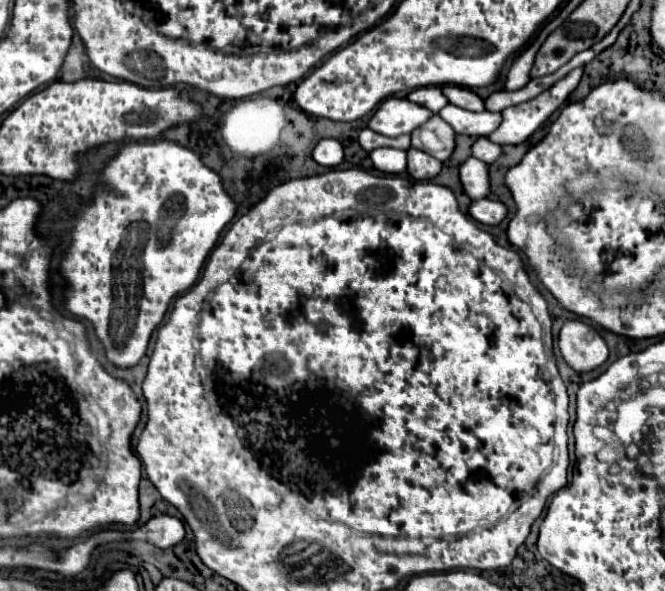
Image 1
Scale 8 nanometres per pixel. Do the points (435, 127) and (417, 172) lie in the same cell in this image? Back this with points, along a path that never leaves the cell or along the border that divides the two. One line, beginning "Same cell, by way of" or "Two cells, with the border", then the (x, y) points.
Two cells, with the border (411, 148), (419, 149), (420, 151), (423, 151), (424, 153), (428, 153), (428, 155), (435, 157), (436, 159), (438, 159), (438, 161), (443, 162)

